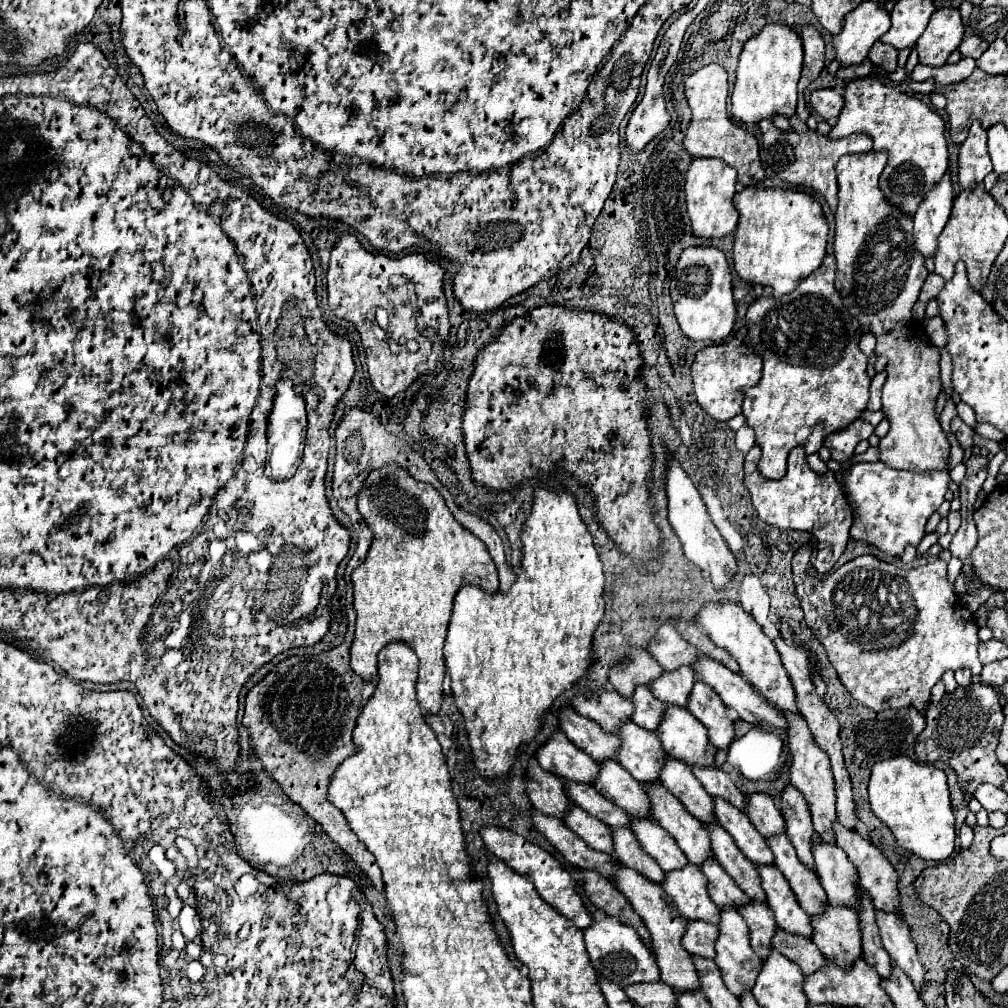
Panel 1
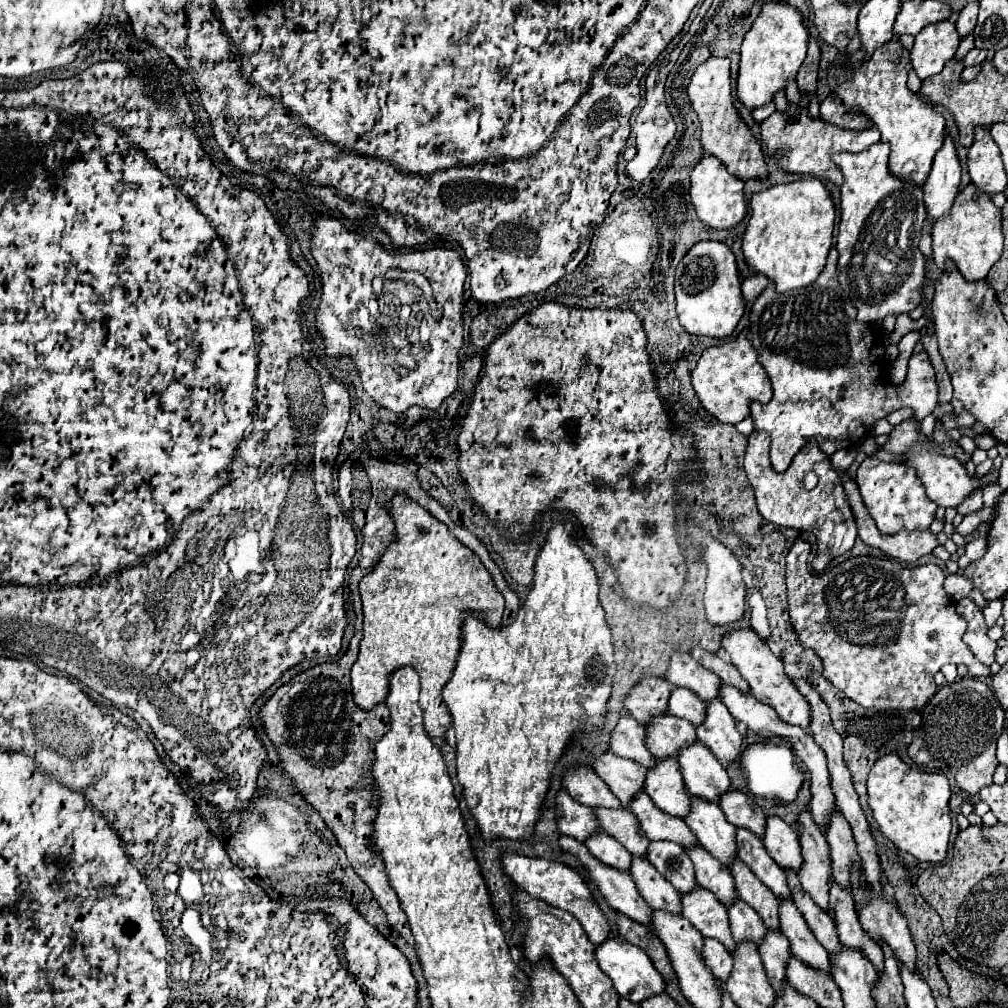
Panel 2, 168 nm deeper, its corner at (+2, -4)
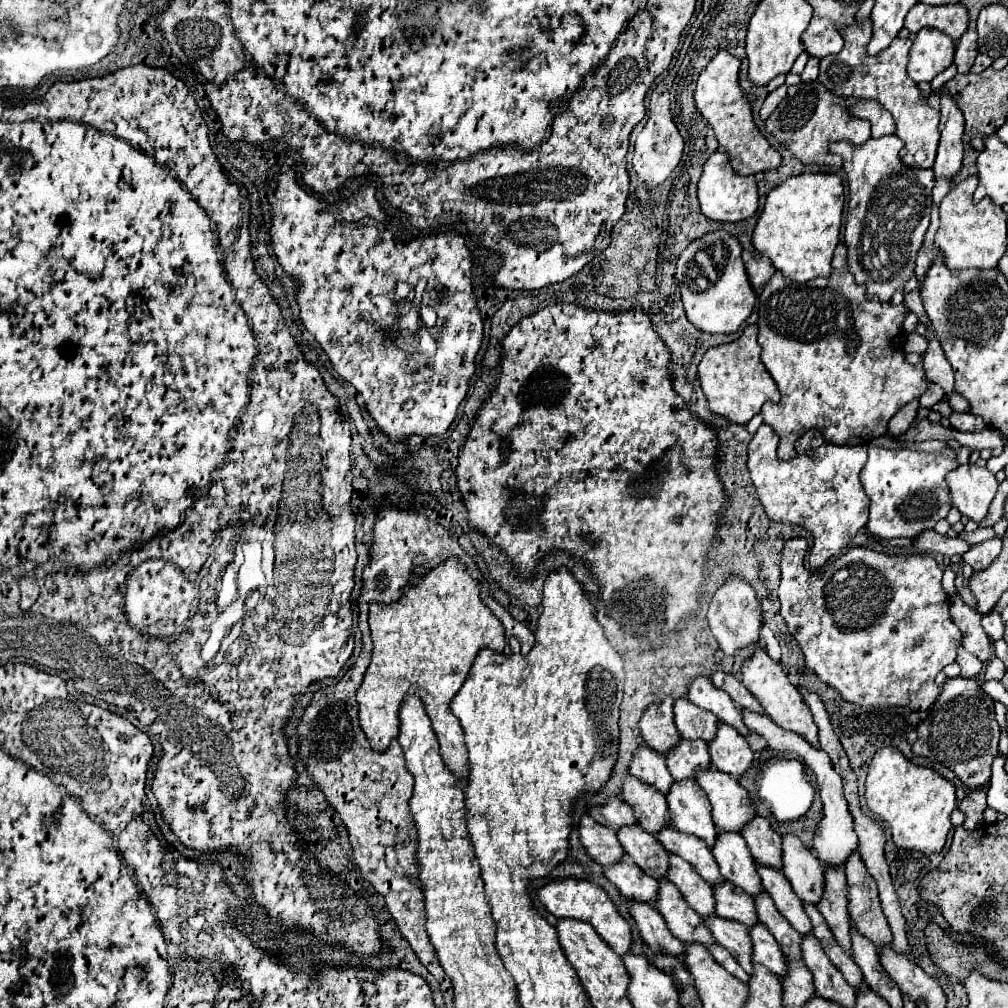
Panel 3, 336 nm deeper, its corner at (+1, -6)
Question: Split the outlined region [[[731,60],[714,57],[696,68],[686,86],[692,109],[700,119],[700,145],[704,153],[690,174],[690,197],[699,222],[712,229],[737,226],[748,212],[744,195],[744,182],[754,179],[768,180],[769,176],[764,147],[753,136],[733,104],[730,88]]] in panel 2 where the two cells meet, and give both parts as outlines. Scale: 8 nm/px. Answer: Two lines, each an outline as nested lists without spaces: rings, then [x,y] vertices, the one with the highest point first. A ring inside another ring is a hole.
[[[714,57],[706,60],[696,68],[686,86],[686,93],[692,109],[700,119],[700,145],[705,155],[718,158],[726,166],[730,174],[746,182],[751,178],[768,180],[769,176],[764,147],[753,136],[749,126],[743,121],[733,104],[732,88],[730,88],[731,60]]]
[[[704,154],[690,174],[690,183],[690,197],[699,222],[712,229],[728,229],[744,221],[748,212],[744,181],[730,174],[718,158]]]

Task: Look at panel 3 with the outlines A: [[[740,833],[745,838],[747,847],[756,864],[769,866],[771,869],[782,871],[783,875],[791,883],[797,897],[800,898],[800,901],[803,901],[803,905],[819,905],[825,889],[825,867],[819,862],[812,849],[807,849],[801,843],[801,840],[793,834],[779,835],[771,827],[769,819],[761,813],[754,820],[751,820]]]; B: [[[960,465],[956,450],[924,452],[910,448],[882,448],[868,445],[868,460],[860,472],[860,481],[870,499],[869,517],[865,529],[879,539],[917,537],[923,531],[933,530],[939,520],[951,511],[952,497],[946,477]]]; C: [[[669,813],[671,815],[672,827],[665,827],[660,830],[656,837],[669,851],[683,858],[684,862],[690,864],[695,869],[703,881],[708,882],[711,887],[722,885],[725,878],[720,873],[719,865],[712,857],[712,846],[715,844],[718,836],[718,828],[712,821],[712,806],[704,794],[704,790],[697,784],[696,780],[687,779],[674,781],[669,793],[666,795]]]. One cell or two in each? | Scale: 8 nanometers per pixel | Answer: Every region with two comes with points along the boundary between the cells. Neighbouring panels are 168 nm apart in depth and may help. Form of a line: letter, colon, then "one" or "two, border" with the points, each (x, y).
A: two, border (782, 835), (782, 853), (782, 870)
B: one
C: two, border (671, 827), (695, 835), (710, 849)

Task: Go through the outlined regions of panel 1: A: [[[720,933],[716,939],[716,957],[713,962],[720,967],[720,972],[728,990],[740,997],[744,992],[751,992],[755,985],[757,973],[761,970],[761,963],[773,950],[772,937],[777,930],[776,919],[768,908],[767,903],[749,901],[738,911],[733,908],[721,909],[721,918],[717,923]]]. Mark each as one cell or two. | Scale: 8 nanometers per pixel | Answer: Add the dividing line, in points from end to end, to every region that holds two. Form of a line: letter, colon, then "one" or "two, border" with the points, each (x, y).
A: two, border (738, 911), (747, 924), (752, 950), (762, 961)

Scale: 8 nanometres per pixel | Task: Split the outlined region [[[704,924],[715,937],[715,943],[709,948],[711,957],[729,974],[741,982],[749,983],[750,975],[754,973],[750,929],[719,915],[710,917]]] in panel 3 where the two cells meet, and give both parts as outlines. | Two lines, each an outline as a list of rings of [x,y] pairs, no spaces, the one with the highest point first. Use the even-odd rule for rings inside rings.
[[[716,915],[705,920],[707,928],[715,937],[715,943],[720,944],[735,958],[735,961],[747,972],[752,975],[754,973],[752,961],[752,939],[749,928],[739,922],[726,920]]]
[[[713,943],[709,948],[709,953],[711,953],[711,957],[715,959],[715,962],[718,962],[729,974],[735,976],[735,978],[738,978],[741,982],[750,982],[750,974],[747,974],[747,972],[741,968],[738,962],[735,961],[735,958],[733,958],[723,946]]]

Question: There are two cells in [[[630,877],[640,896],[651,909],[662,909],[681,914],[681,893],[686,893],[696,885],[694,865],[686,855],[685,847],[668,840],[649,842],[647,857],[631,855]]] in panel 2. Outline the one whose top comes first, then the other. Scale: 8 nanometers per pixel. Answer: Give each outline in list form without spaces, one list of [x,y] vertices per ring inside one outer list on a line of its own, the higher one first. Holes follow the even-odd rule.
[[[668,840],[650,841],[647,859],[678,893],[686,893],[696,885],[694,865],[682,845]]]
[[[631,855],[630,877],[640,896],[651,909],[662,909],[681,914],[681,893],[659,875],[645,856]]]

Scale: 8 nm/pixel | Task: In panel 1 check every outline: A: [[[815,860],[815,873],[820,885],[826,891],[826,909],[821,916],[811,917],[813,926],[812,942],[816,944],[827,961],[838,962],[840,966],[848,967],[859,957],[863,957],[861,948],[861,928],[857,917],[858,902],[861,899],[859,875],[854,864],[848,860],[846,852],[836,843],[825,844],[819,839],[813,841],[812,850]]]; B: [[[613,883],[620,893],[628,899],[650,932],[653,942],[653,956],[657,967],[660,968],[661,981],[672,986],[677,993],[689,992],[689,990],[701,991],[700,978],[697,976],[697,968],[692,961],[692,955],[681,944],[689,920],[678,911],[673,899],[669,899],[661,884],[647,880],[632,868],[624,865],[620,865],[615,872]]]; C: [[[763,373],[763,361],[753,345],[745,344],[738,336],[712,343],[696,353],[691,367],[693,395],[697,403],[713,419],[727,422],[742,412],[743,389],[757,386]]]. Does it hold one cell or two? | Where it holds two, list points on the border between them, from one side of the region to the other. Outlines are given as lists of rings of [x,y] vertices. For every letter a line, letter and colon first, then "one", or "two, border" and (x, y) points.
A: two, border (827, 903), (846, 906), (856, 911)
B: one
C: one

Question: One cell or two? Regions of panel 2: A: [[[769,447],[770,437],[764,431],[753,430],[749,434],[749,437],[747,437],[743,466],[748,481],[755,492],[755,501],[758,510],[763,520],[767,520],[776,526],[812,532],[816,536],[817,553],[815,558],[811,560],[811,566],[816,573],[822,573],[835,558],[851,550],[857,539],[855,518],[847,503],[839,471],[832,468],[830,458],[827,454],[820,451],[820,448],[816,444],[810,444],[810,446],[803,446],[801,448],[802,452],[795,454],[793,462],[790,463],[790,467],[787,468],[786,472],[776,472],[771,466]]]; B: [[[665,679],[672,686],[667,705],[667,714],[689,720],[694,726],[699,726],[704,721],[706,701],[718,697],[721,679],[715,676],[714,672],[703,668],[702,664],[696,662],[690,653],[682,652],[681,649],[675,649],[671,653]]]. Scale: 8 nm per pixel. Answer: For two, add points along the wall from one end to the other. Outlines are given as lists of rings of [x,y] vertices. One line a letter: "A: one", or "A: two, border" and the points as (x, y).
A: one
B: two, border (672, 687), (675, 685), (685, 687), (693, 691), (704, 703)

